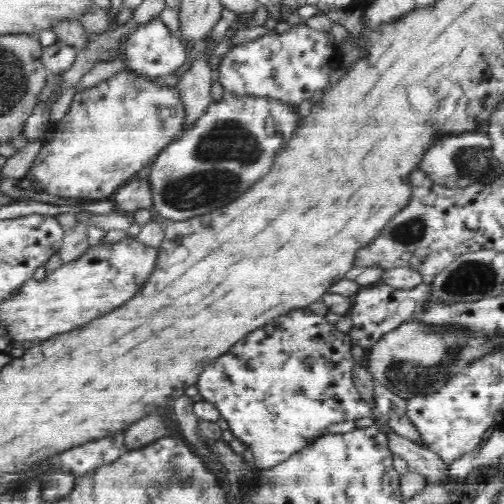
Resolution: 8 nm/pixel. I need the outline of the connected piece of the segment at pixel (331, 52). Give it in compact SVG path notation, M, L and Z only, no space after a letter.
M293 25L284 33L264 35L236 45L222 58L219 82L236 94L256 94L299 105L315 91L327 90L332 72L340 69L341 54L328 30L314 30L308 25Z

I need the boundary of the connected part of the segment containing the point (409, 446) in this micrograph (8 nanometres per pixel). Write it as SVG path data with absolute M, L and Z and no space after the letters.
M388 428L384 430L384 434L390 454L396 458L402 458L408 465L409 473L426 477L431 486L444 480L448 468L437 454L424 448L424 445L402 437Z

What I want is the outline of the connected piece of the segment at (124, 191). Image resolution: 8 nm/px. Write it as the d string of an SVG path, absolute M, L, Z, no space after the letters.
M146 178L117 188L110 200L114 203L112 212L121 212L130 220L136 210L149 210L151 213L153 210L153 197Z

